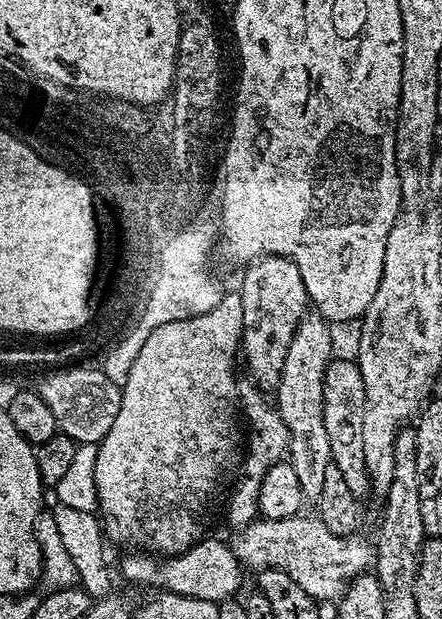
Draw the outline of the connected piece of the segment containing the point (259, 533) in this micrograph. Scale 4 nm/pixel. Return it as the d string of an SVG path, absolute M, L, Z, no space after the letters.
M300 513L281 521L256 518L254 523L234 532L235 540L231 539L229 543L232 553L244 568L255 567L254 570L260 572L272 567L281 573L289 573L289 577L293 577L293 581L316 601L338 600L347 586L372 566L372 544L368 540L366 543L359 533L337 537L337 533L329 533L317 517L306 519L305 516Z

